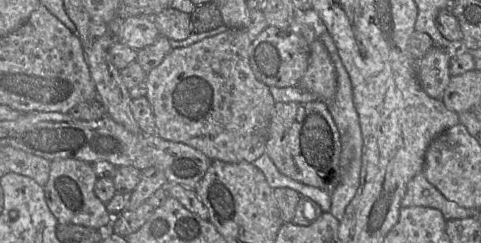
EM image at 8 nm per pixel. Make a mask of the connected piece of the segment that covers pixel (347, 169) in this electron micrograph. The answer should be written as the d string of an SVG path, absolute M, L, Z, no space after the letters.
M320 24L319 39L326 46L337 73L337 90L335 97L331 101L325 103L327 103L327 107L339 131L341 142L341 181L339 185L336 187L336 189L331 193L331 208L329 213L338 221L341 221L345 214L347 206L354 198L360 184L363 140L359 116L354 105L353 89L350 76L342 63L342 60L338 53L338 49L332 36L326 30L326 28L320 26Z

